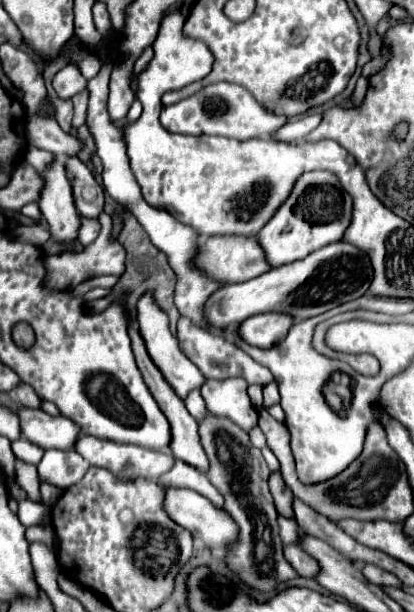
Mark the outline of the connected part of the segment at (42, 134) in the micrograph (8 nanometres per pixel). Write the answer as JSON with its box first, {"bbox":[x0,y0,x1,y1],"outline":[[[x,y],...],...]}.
{"bbox":[27,114,81,158],"outline":[[[39,114],[29,116],[27,120],[27,142],[41,148],[41,150],[49,150],[53,154],[57,154],[59,158],[63,158],[63,154],[77,154],[81,144],[77,138],[65,134],[55,118],[45,118]]]}

